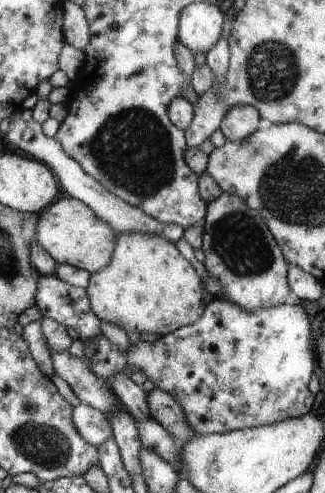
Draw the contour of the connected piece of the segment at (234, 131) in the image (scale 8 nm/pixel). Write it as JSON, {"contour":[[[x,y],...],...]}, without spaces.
{"contour":[[[241,104],[241,106],[233,106],[225,114],[221,122],[221,132],[227,141],[235,142],[235,140],[245,140],[264,124],[257,109],[249,104]]]}

